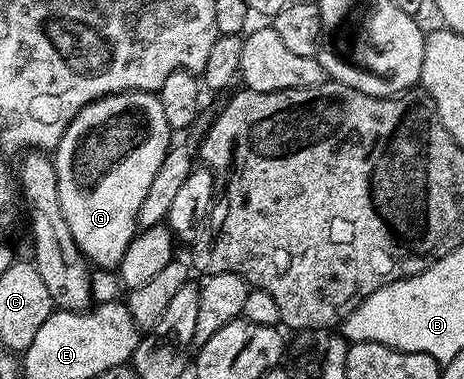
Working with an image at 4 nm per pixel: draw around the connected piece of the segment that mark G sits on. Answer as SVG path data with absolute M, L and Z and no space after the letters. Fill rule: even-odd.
M129 91L115 93L110 97L99 97L98 100L82 107L78 115L74 115L72 122L66 127L62 139L56 144L54 150L58 203L66 219L66 227L70 227L70 235L74 235L76 245L93 266L101 265L104 269L115 270L119 266L122 255L126 255L126 247L138 232L136 220L138 211L142 207L142 199L146 199L146 191L150 191L150 183L154 181L154 175L158 175L158 167L162 167L166 159L169 144L170 130L166 123L166 115L162 115L162 103L156 93ZM132 107L146 109L146 113L152 115L152 135L146 141L146 145L134 151L124 165L122 163L118 165L116 173L112 171L94 189L72 189L70 177L68 177L70 147L88 127L104 121L108 115L116 115L118 111L132 109Z

